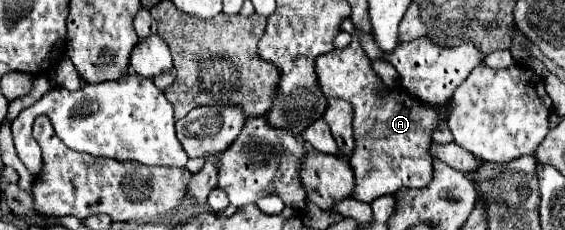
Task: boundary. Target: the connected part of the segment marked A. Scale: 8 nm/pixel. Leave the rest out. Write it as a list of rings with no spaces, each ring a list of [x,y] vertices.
[[[353,35],[353,41],[345,49],[333,49],[321,57],[317,57],[315,63],[317,79],[321,83],[321,91],[327,99],[339,97],[345,99],[353,105],[355,109],[355,119],[353,119],[353,137],[355,137],[355,147],[349,157],[349,165],[355,173],[355,187],[353,187],[353,199],[371,203],[373,199],[389,193],[397,193],[401,187],[425,187],[431,181],[431,155],[429,155],[429,145],[431,145],[431,133],[433,127],[439,123],[439,119],[447,117],[449,107],[431,107],[415,97],[411,97],[407,91],[401,87],[395,89],[381,89],[383,81],[381,77],[371,69],[371,63],[365,55],[365,51],[359,45],[359,37]]]

